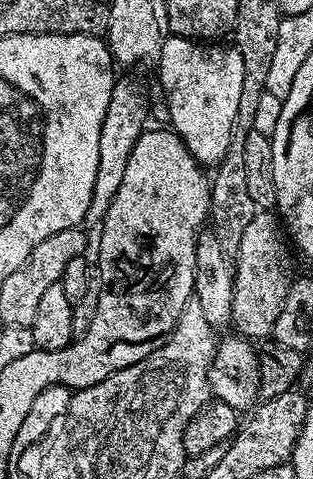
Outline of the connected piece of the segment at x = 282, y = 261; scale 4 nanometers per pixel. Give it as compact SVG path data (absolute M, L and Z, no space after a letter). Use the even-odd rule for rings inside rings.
M258 210L255 216L251 216L251 224L247 224L247 232L244 233L244 239L241 241L241 249L239 257L241 257L241 267L236 267L233 276L233 322L237 326L236 333L241 336L254 336L253 334L265 334L265 336L272 335L275 328L275 320L279 320L279 312L283 312L283 304L287 300L287 292L291 288L295 271L293 271L293 258L289 255L291 251L290 243L287 241L286 235L283 233L283 223L273 210Z

